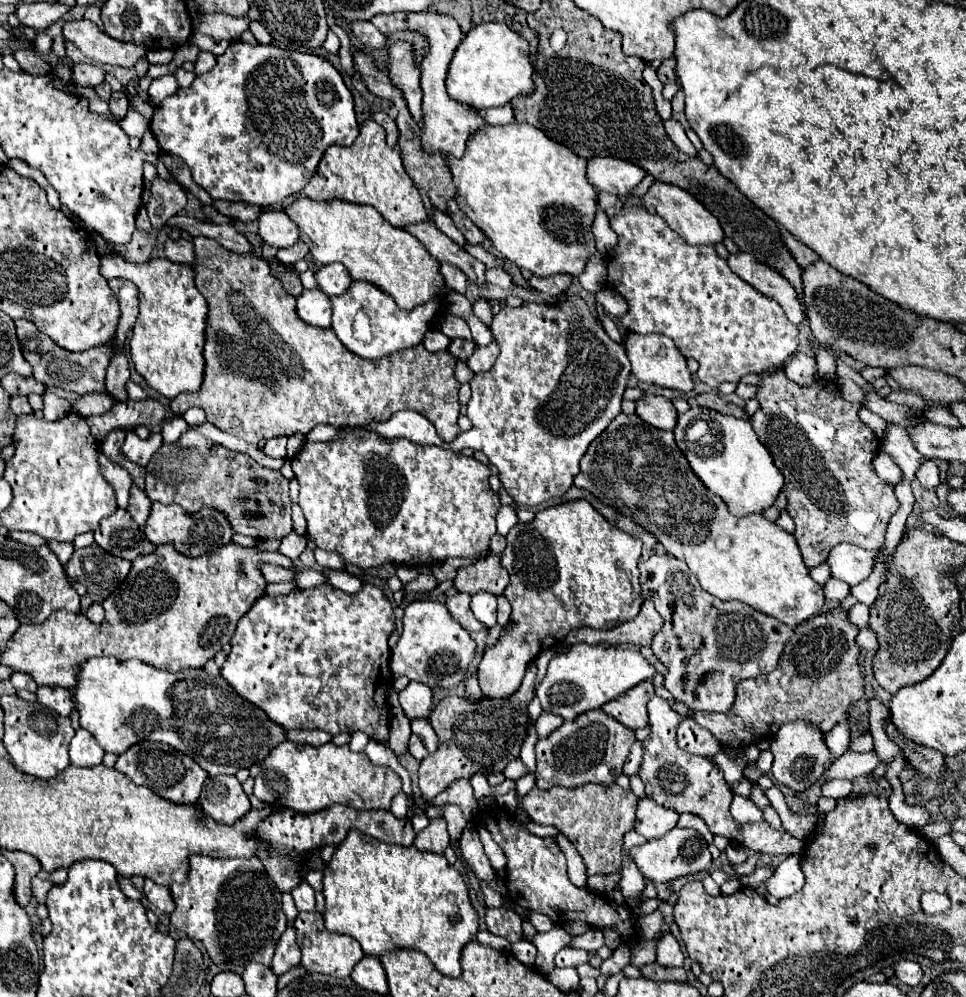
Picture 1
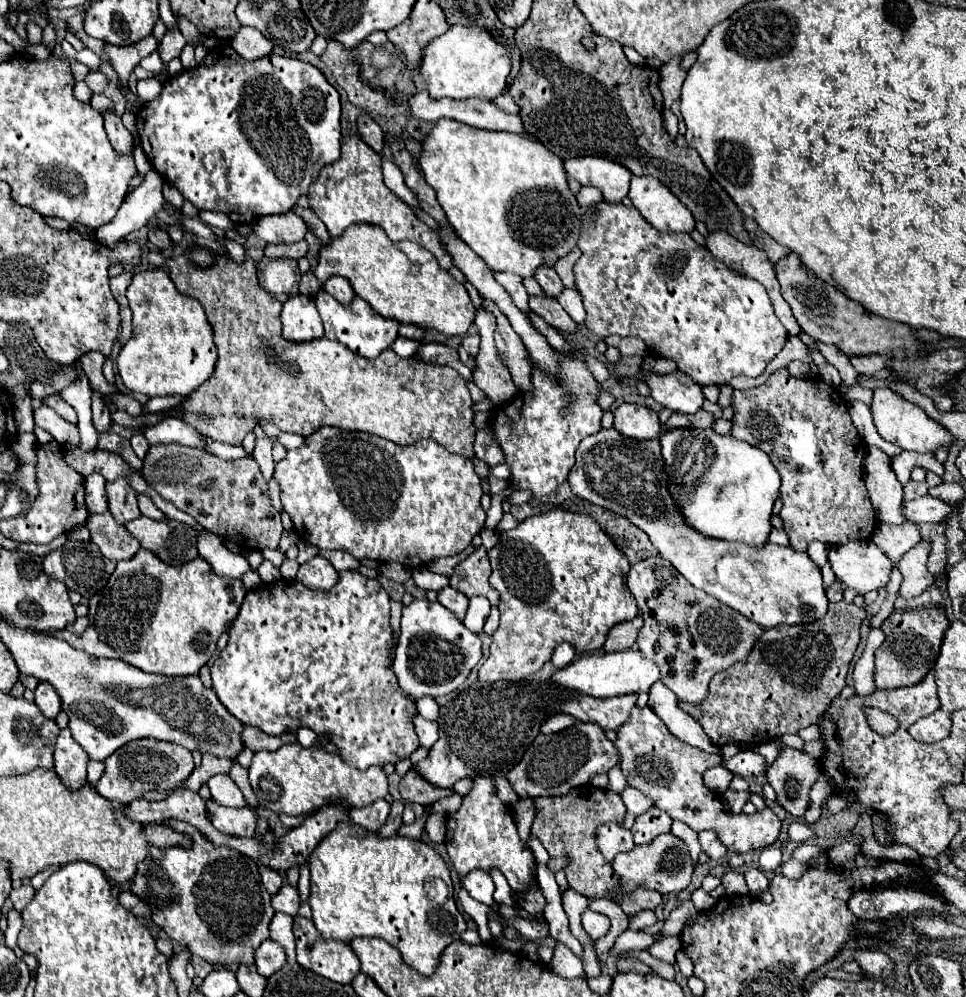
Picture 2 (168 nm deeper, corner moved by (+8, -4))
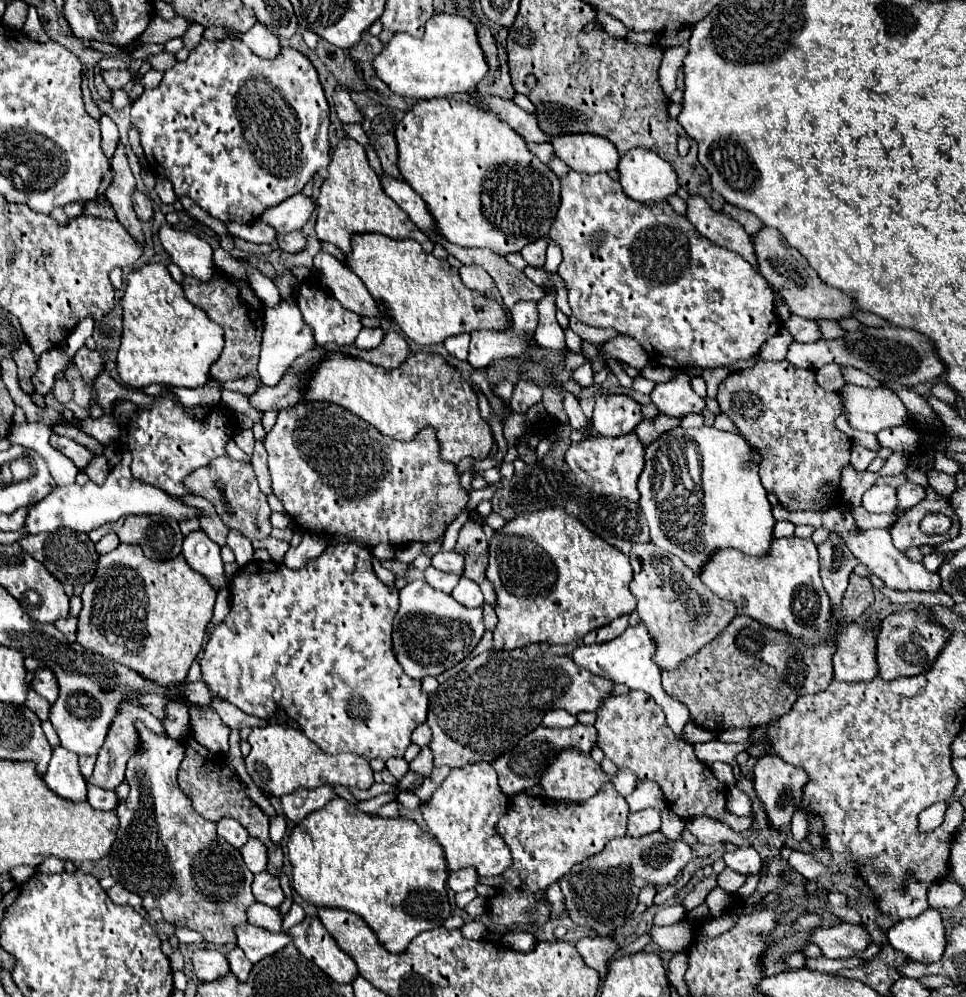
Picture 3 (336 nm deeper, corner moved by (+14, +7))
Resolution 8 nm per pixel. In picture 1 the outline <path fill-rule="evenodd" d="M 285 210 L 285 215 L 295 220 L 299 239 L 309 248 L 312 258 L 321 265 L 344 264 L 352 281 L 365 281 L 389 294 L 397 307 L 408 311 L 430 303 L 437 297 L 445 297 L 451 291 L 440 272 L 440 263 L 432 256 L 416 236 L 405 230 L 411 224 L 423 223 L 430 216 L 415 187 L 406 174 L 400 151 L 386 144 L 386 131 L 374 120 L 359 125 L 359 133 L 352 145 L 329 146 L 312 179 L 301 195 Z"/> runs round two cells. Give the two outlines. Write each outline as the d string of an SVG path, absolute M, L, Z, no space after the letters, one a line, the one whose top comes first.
M371 119L359 125L358 137L352 145L328 147L302 195L324 203L344 200L373 206L393 228L405 229L430 218L414 181L404 171L399 149L386 144L386 131Z
M297 195L297 200L285 210L285 215L295 220L299 228L299 239L309 248L312 258L321 265L332 263L344 264L352 281L365 281L377 286L381 291L389 294L397 307L408 311L430 303L437 297L445 297L451 291L444 276L440 272L440 263L432 256L416 236L405 229L393 228L378 210L373 206L352 204L344 200L332 200L330 203L315 201L304 195Z

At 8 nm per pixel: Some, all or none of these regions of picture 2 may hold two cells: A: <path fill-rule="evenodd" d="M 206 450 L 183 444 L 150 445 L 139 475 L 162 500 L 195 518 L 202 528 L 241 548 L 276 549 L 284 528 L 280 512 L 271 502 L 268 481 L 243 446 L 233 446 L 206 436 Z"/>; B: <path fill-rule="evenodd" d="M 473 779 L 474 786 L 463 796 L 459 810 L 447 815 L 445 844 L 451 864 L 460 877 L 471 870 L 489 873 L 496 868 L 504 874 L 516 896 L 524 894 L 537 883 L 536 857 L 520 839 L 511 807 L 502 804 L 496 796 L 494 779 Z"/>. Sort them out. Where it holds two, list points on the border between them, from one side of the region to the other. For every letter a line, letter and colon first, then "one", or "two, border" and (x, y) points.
A: two, border (206, 450), (227, 460), (249, 456)
B: one

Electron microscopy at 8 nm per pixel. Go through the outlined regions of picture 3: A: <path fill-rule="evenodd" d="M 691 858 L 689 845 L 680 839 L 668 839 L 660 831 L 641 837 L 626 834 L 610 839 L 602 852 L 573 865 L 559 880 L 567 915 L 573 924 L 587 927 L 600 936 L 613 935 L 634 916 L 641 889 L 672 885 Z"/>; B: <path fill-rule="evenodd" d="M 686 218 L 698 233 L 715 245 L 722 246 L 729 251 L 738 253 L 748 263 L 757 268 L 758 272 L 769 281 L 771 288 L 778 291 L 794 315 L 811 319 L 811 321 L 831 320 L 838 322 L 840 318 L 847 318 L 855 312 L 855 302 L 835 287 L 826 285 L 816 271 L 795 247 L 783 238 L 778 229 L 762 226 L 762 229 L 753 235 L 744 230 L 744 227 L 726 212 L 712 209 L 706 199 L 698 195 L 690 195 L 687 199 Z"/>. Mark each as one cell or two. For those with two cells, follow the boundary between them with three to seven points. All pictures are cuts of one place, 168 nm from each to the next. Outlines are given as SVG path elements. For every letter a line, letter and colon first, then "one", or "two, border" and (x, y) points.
A: one
B: two, border (752, 235), (750, 237), (751, 245), (757, 267)

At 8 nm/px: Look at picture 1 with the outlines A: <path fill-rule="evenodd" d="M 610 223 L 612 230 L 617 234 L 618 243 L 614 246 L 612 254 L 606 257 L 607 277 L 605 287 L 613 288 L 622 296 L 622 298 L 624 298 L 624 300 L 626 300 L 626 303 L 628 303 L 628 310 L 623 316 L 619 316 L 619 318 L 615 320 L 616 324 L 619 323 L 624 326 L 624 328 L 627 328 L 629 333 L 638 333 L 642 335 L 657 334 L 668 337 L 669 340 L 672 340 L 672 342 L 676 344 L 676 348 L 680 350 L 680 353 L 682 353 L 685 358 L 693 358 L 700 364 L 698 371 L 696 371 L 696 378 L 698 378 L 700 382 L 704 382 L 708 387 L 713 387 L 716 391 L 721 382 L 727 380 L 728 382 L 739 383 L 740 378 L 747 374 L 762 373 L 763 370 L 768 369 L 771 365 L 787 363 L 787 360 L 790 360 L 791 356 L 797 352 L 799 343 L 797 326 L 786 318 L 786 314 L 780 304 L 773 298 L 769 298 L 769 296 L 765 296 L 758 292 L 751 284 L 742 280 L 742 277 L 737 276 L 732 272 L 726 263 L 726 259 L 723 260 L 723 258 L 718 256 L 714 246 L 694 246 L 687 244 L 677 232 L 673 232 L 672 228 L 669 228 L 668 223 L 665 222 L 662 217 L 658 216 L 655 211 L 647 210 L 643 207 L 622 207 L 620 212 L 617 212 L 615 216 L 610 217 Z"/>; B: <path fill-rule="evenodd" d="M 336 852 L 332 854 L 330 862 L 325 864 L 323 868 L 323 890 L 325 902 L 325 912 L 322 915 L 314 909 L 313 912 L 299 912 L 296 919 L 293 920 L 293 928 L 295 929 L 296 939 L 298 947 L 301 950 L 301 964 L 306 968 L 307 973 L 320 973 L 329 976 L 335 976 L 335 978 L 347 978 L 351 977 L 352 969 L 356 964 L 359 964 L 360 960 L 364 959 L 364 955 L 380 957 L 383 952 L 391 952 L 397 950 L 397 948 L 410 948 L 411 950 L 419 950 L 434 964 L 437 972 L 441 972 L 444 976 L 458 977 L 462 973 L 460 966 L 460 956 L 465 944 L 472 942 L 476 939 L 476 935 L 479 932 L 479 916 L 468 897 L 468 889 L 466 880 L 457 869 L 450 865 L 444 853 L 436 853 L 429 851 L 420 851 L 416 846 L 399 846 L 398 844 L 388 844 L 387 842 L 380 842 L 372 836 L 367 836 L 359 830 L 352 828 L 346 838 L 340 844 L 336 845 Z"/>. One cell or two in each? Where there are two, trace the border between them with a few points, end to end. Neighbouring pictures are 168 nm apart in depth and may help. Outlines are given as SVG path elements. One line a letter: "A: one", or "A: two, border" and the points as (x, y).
A: one
B: two, border (323, 915), (323, 923), (330, 931), (350, 935), (365, 954)

